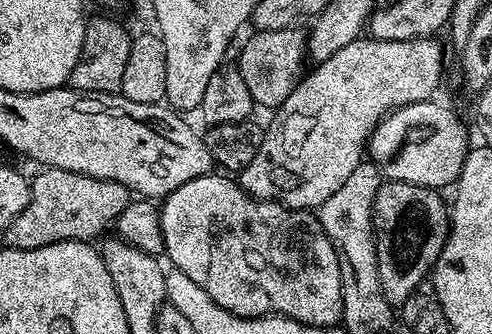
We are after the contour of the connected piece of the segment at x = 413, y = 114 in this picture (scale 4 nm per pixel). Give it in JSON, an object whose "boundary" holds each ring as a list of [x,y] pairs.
{"boundary":[[[434,98],[421,99],[404,107],[396,107],[390,115],[383,118],[382,123],[375,126],[369,140],[369,159],[388,180],[444,189],[443,187],[450,188],[459,178],[469,150],[467,127],[459,120],[457,112],[449,111],[445,104],[435,102]]]}

